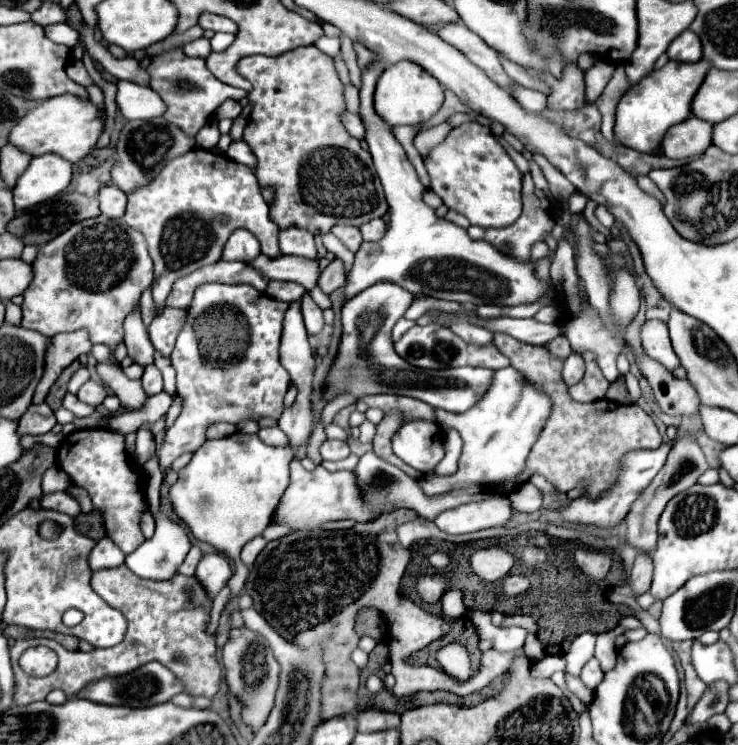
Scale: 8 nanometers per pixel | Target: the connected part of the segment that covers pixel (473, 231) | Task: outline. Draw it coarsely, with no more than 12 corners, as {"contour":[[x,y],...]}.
{"contour":[[523,174],[523,214],[507,228],[471,226],[473,240],[531,262],[555,220],[543,212],[533,178]]}

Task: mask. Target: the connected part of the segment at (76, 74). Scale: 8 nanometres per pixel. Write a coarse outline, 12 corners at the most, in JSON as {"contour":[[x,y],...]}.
{"contour":[[71,60],[67,76],[81,86],[93,86],[85,64]]}

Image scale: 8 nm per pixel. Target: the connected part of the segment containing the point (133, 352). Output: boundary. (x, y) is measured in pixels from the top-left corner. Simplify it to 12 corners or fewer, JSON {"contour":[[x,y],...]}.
{"contour":[[141,306],[125,318],[125,346],[133,362],[153,364],[155,348]]}

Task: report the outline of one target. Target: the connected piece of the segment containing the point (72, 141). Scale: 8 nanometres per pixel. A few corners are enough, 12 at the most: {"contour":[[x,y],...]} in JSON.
{"contour":[[71,94],[29,110],[9,144],[79,162],[103,118]]}

